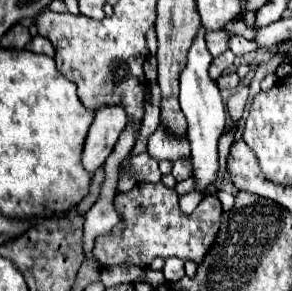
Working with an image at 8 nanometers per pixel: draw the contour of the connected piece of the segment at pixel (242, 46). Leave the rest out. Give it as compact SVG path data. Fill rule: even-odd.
M234 35L234 37L230 39L230 49L240 57L240 55L244 55L244 53L248 53L248 51L254 51L254 49L256 49L256 43L248 41L248 39L242 37L242 35Z

